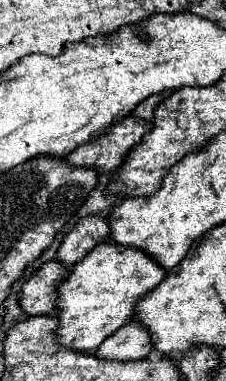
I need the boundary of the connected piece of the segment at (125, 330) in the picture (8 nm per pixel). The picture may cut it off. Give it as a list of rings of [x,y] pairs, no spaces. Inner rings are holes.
[[[131,320],[97,348],[97,356],[111,360],[139,360],[147,358],[151,350],[153,350],[153,340],[147,328],[143,328],[139,320]]]

